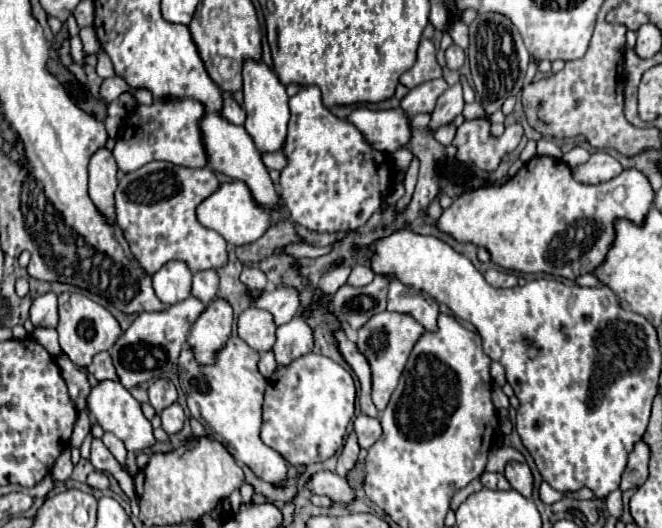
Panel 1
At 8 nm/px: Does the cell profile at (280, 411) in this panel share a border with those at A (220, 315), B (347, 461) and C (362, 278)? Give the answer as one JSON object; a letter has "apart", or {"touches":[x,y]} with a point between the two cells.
{"A":"apart","B":{"touches":[344,441]},"C":"apart"}

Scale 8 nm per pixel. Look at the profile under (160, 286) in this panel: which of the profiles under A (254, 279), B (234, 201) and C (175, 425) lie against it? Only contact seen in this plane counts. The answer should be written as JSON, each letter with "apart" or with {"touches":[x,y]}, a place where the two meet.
{"A":"apart","B":"apart","C":"apart"}

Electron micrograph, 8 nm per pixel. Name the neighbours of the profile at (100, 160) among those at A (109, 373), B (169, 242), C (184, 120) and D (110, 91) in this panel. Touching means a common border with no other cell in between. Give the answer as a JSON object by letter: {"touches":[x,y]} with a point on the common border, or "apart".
{"A":"apart","B":{"touches":[114,202]},"C":{"touches":[115,160]},"D":"apart"}

